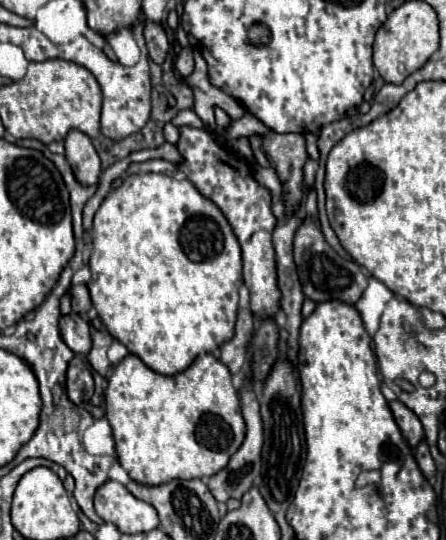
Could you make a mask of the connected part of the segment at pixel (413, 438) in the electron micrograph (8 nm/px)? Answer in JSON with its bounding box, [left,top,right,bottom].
[390,401,424,449]

